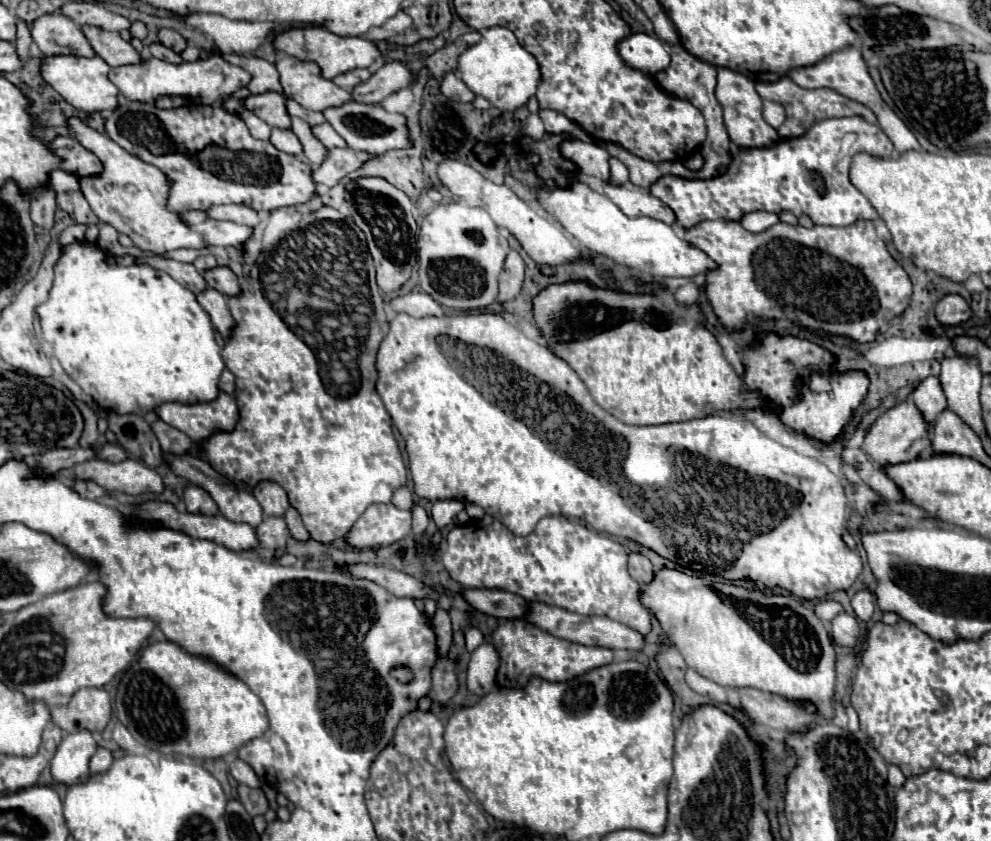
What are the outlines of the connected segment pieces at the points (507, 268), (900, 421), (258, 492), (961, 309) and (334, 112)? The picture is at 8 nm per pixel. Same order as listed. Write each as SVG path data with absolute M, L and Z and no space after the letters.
M510 251L504 263L504 271L500 275L500 301L512 301L522 287L524 281L524 261L518 251Z
M902 401L896 407L884 411L870 427L866 439L864 439L864 449L876 461L878 465L888 465L888 463L904 463L916 459L920 453L932 453L932 443L928 437L930 423L924 421L920 409L912 401Z
M260 481L252 493L262 505L264 515L284 515L286 509L290 507L286 491L274 481Z
M948 295L942 297L936 305L936 319L948 327L948 325L960 325L972 317L972 311L968 303L960 295Z
M344 103L342 107L330 107L324 111L326 121L342 135L350 149L368 151L374 155L382 155L392 149L410 149L412 139L406 125L406 117L402 113L390 113L382 105L364 105L364 103Z

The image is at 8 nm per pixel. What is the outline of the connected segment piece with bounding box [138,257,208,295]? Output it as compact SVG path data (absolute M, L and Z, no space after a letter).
M148 257L148 259L138 259L138 263L146 263L154 269L166 271L172 279L176 279L180 285L184 285L186 289L190 289L194 295L202 293L204 289L208 289L208 283L204 281L204 275L200 271L194 269L194 265L190 263L180 263L180 261L170 261L170 259L162 259L162 257Z

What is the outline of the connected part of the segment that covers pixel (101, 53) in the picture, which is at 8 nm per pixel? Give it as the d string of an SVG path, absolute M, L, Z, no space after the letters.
M90 25L80 27L82 33L86 35L88 43L96 51L98 57L102 57L110 67L118 65L130 65L130 63L140 63L142 57L136 53L136 49L120 37L120 33L110 33L104 29L96 29Z

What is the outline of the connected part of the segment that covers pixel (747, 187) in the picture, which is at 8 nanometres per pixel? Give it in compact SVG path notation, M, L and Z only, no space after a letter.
M862 117L826 119L826 121L812 125L802 137L784 139L764 149L740 149L734 155L728 171L714 179L688 181L688 179L680 179L674 175L664 175L658 183L652 185L652 195L664 201L676 213L676 219L678 219L676 223L686 229L708 219L738 221L744 213L750 213L750 211L768 211L776 215L782 211L790 211L796 217L808 215L814 221L814 225L852 225L860 219L878 219L876 209L848 179L852 155L860 151L872 153L878 157L890 157L894 153L894 145L886 137L886 133L880 129L880 125L872 125L864 121Z

